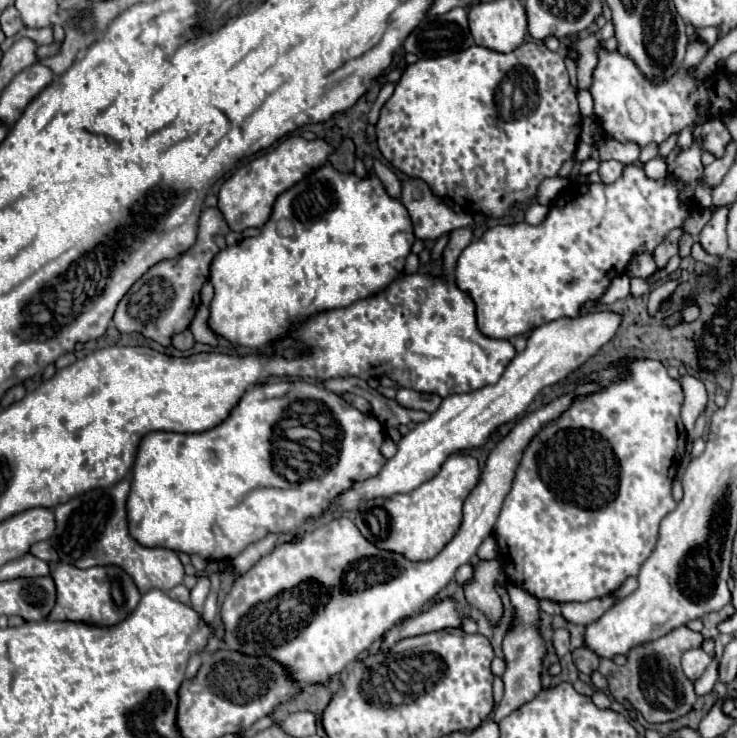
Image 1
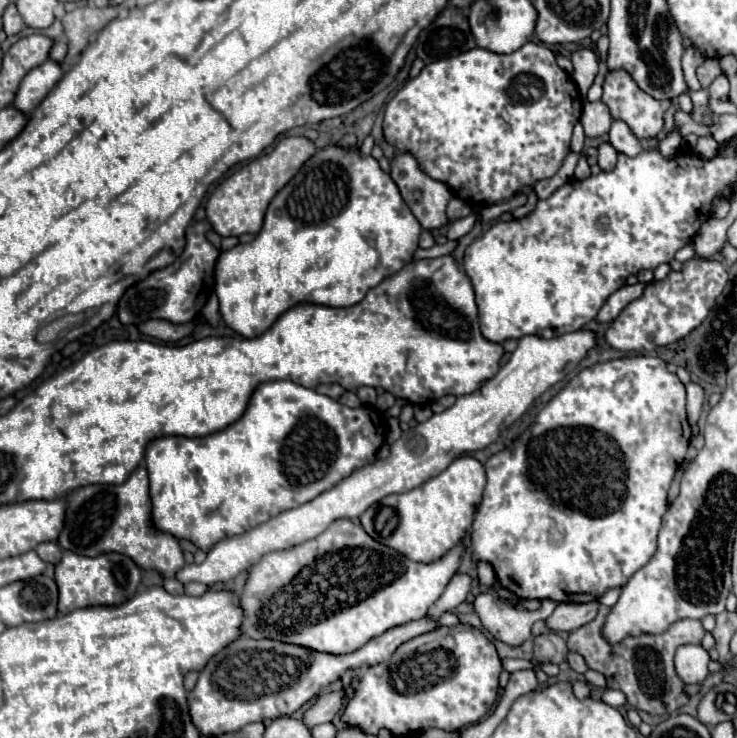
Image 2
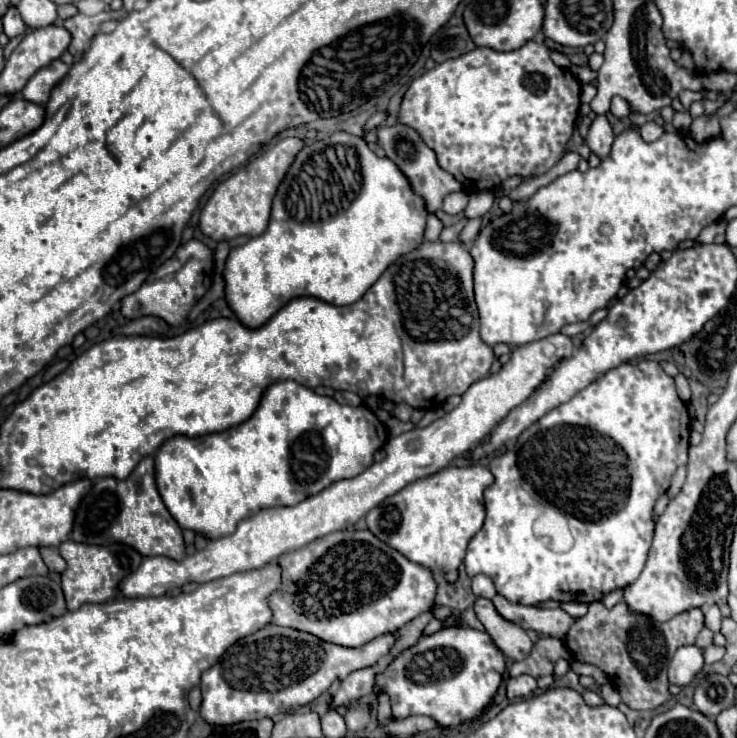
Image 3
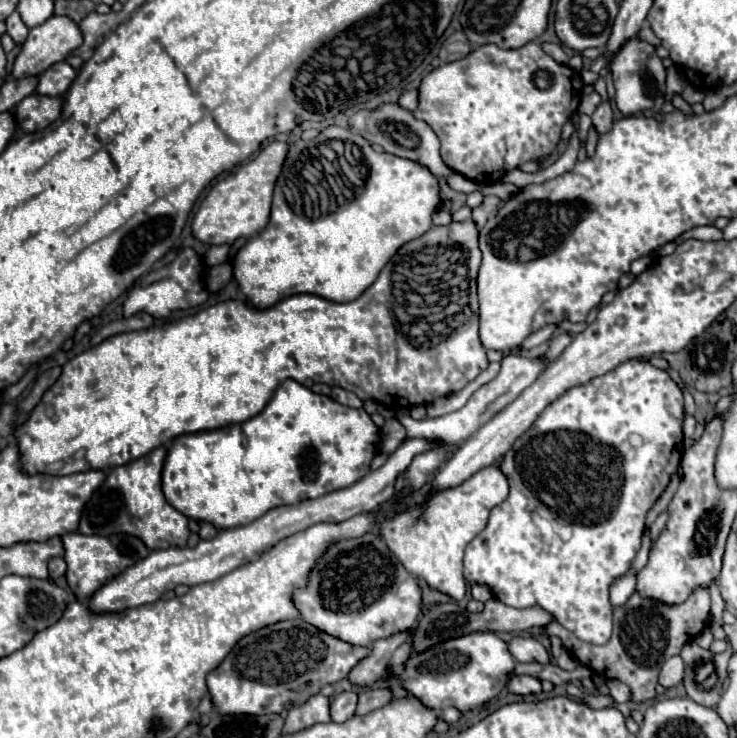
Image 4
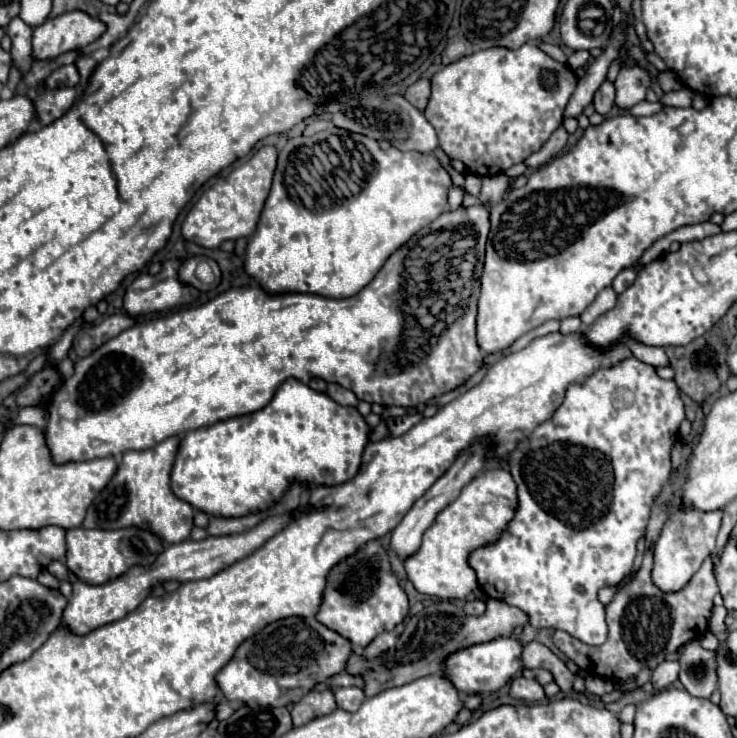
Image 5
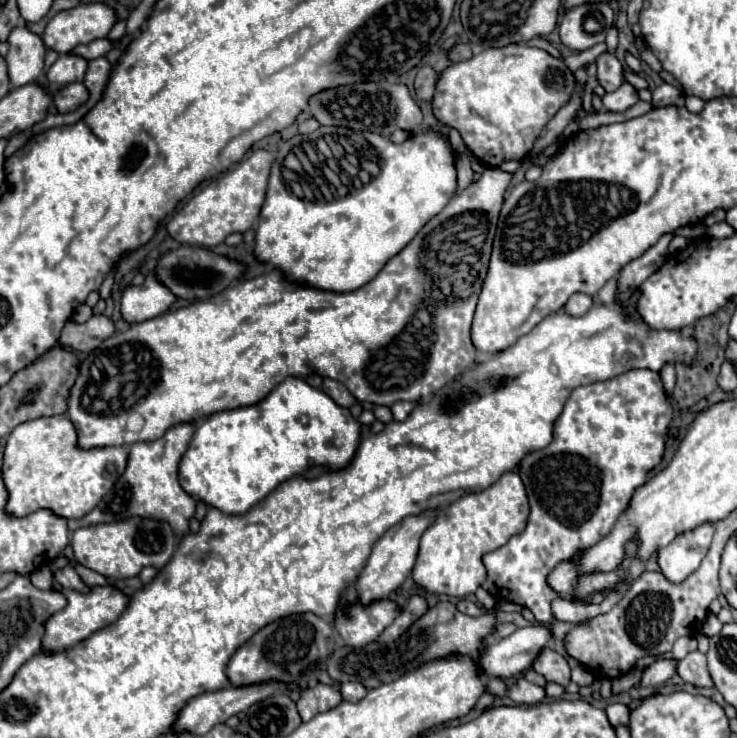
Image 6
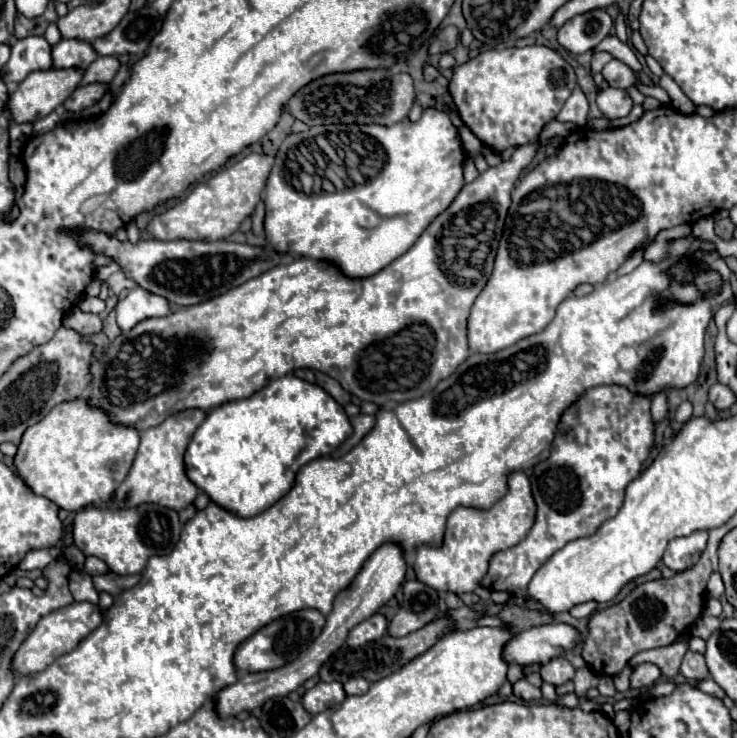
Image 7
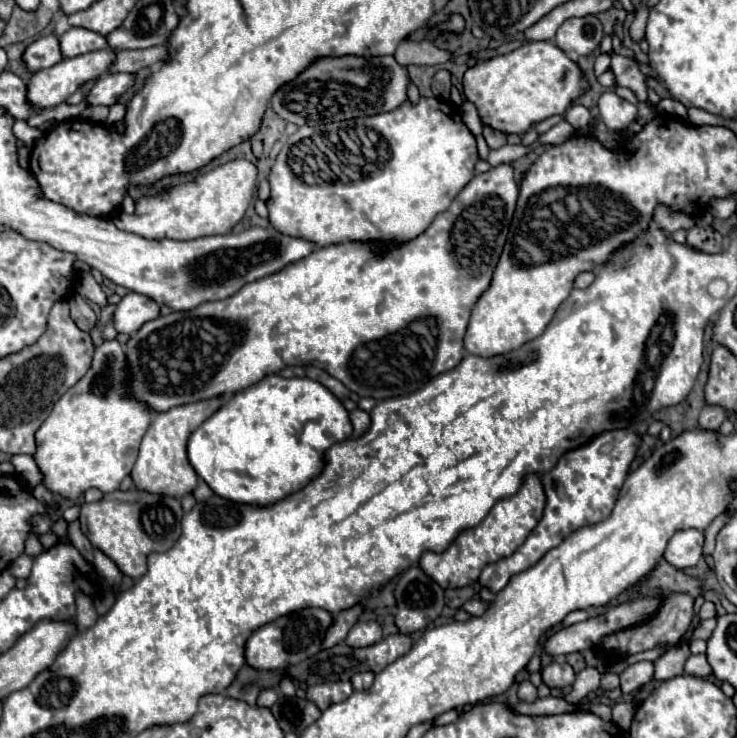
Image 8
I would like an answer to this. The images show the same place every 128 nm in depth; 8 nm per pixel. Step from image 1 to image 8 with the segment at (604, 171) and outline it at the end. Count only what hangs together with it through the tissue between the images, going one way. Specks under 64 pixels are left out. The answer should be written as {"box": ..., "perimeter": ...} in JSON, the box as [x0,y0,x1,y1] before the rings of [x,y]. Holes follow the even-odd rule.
{"box":[610,54,650,104],"perimeter":[[[612,54],[612,62],[610,62],[610,70],[614,72],[614,80],[616,86],[624,86],[630,88],[640,102],[650,104],[648,100],[648,86],[646,86],[646,78],[642,76],[642,72],[638,70],[638,64],[630,58]]]}

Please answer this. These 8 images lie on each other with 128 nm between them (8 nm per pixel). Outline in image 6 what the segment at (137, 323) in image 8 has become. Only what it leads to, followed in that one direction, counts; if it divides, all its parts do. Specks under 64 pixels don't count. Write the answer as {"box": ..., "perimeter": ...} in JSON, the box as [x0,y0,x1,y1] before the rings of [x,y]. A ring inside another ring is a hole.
{"box":[122,272,178,322],"perimeter":[[[150,272],[140,286],[128,286],[122,292],[122,316],[126,322],[150,320],[164,314],[178,298]]]}

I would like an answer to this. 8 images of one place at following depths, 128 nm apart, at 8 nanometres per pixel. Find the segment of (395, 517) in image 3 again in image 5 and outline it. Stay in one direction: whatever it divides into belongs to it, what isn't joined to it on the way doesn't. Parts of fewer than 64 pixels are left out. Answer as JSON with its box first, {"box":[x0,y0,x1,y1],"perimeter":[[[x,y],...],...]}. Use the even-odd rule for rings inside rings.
{"box":[404,466,516,600],"perimeter":[[[490,466],[474,476],[472,482],[462,488],[460,496],[452,504],[448,504],[436,516],[434,524],[424,532],[418,552],[404,558],[404,568],[414,588],[422,594],[454,600],[462,600],[472,590],[476,590],[478,582],[474,570],[466,564],[466,558],[478,546],[494,542],[500,536],[500,532],[512,520],[516,506],[516,484],[508,470]]]}

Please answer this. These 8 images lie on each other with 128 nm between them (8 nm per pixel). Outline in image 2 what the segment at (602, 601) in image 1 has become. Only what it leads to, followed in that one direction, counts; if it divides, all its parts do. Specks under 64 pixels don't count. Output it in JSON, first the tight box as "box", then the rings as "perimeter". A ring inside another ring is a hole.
{"box":[546,600,600,632],"perimeter":[[[598,600],[586,604],[558,604],[552,616],[546,620],[546,624],[554,632],[572,632],[592,622],[598,614],[598,608],[600,608]]]}

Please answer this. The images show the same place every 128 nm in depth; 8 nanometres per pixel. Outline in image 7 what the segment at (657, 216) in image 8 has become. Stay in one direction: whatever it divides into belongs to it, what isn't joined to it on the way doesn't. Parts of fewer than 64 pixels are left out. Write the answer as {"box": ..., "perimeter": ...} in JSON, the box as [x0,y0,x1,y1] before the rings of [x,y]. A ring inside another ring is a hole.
{"box":[644,224,692,264],"perimeter":[[[688,224],[662,230],[662,232],[654,238],[654,242],[646,246],[646,250],[644,250],[644,260],[646,260],[646,262],[652,262],[652,264],[662,262],[664,258],[668,258],[668,244],[670,244],[670,240],[676,240],[676,238],[682,238],[682,236],[690,236],[690,234],[692,234],[692,230],[690,230]]]}

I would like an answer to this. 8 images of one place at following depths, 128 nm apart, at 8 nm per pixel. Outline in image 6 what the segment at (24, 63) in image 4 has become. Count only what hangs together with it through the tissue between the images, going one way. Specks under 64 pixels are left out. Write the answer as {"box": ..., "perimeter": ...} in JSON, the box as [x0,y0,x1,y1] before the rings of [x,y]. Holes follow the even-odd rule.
{"box":[42,4,116,54],"perimeter":[[[80,4],[58,12],[46,26],[42,42],[46,48],[66,54],[78,44],[106,38],[116,22],[114,10],[104,4]]]}

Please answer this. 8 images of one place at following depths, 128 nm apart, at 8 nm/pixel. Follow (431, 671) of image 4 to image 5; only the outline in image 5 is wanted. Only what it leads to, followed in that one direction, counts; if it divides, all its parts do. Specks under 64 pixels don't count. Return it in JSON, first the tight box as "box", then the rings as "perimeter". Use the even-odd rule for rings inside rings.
{"box":[442,636,522,694],"perimeter":[[[510,636],[494,638],[494,640],[482,642],[482,644],[472,644],[458,652],[452,652],[444,660],[442,674],[462,694],[492,694],[492,692],[498,692],[522,668],[520,652],[522,652],[522,644]]]}

